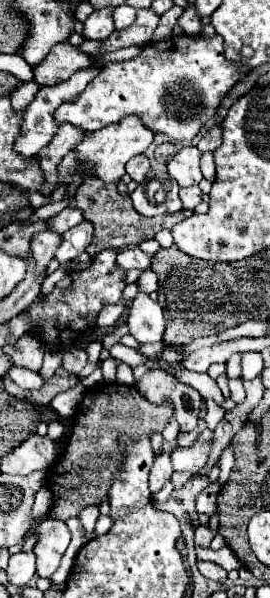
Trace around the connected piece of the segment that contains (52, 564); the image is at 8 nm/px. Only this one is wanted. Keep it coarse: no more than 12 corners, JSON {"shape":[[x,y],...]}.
{"shape":[[63,520],[37,524],[37,574],[49,578],[71,542]]}

